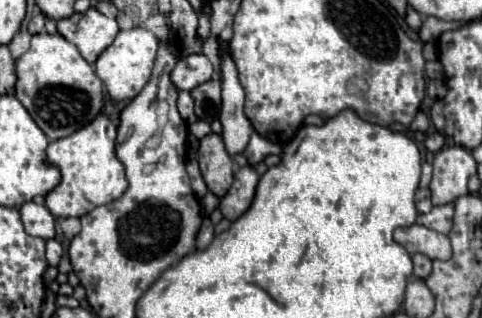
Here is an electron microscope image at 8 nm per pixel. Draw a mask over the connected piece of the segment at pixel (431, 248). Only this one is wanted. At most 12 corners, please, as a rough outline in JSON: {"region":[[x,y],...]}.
{"region":[[423,225],[395,229],[411,255],[451,259],[449,237]]}

